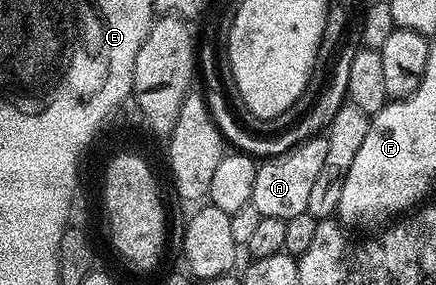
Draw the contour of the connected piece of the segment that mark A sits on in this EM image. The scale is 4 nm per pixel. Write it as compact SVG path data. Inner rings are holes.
M313 136L299 142L285 154L267 157L255 172L255 183L252 187L250 201L256 208L256 212L260 212L264 218L276 216L285 219L306 212L308 196L312 193L312 184L315 182L316 176L320 176L320 168L324 168L324 156L328 156L328 140L324 136Z

